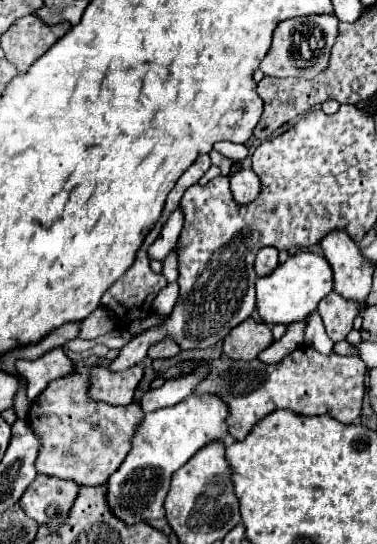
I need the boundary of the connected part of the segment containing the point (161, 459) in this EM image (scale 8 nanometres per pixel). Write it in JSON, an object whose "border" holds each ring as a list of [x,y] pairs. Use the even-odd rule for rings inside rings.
{"border":[[[195,397],[165,407],[153,413],[147,413],[143,421],[135,427],[131,451],[121,463],[121,467],[109,477],[107,487],[107,505],[127,525],[141,521],[163,519],[165,509],[163,501],[169,491],[171,475],[183,467],[203,445],[213,439],[225,439],[227,431],[227,405],[219,397]]]}

